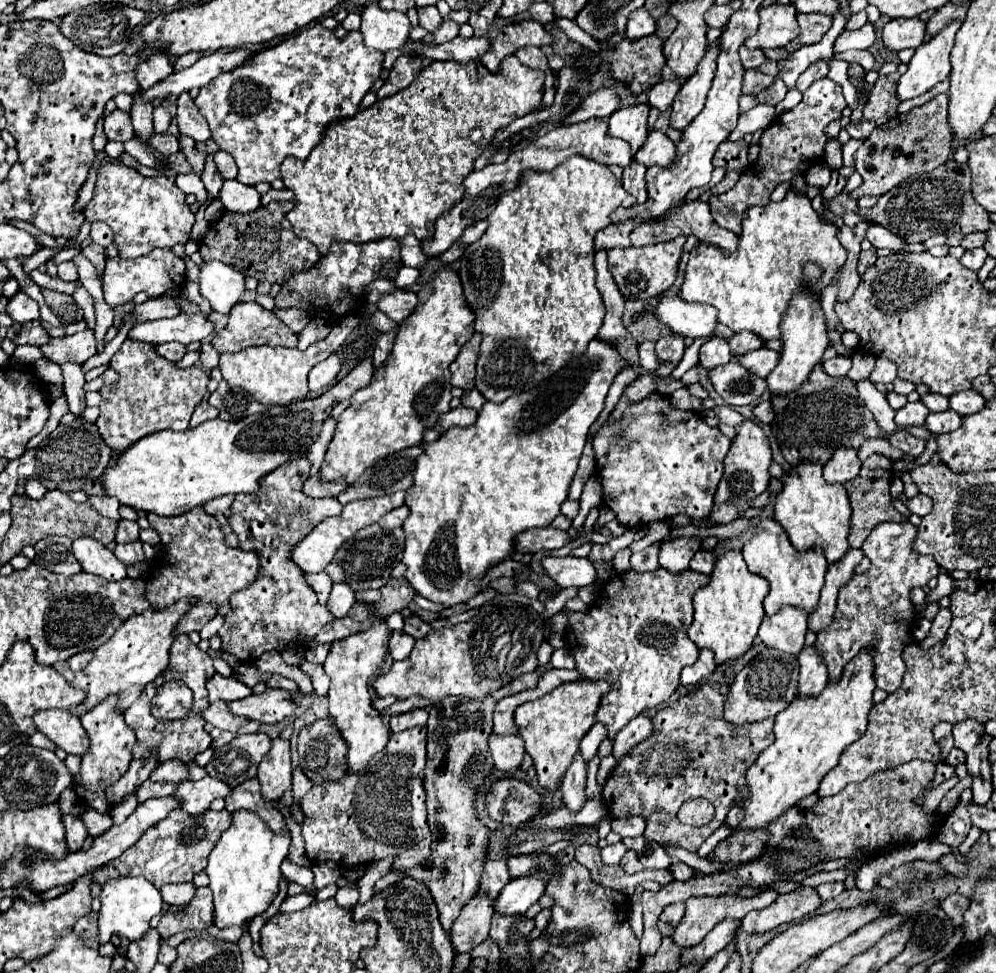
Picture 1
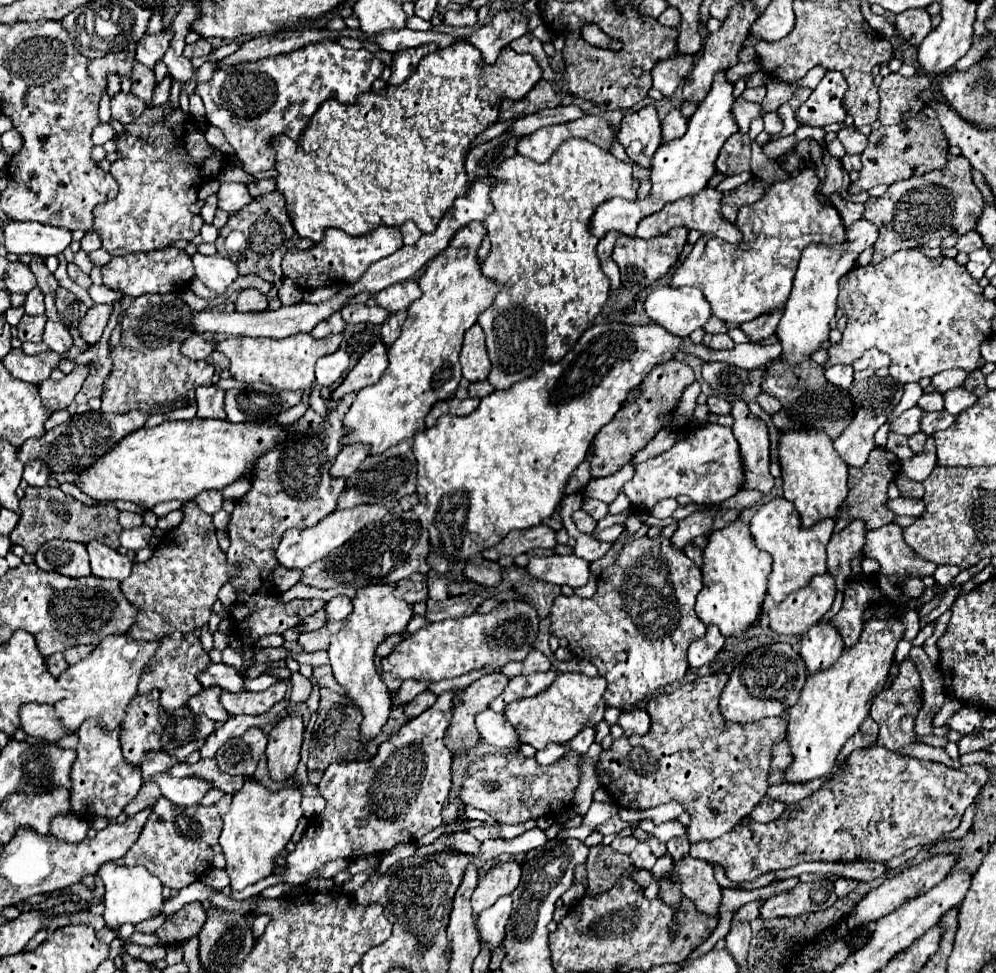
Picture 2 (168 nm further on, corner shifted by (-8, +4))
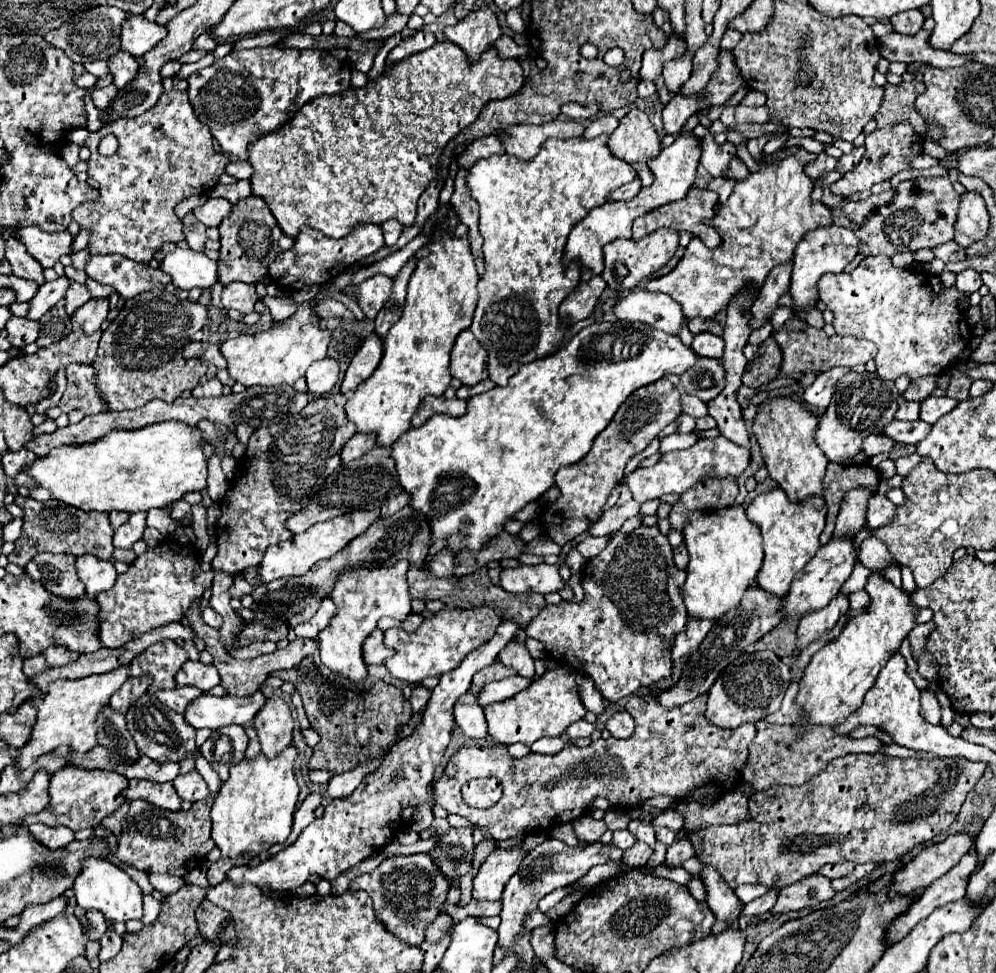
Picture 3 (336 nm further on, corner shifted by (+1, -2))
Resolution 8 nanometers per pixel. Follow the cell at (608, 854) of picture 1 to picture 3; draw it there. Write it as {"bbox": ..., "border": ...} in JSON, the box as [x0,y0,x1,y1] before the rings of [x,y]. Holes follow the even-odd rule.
{"bbox":[613,830,635,850],"border":[[[617,830],[617,832],[613,832],[613,844],[621,850],[627,850],[635,844],[635,838],[633,838],[633,834],[629,834],[629,830]]]}

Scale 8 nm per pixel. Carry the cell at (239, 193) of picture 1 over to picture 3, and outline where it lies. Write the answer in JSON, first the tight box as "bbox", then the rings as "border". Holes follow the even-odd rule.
{"bbox":[193,198,231,226],"border":[[[209,198],[203,206],[195,208],[193,214],[205,224],[205,226],[219,226],[225,216],[229,216],[231,204],[225,198]]]}

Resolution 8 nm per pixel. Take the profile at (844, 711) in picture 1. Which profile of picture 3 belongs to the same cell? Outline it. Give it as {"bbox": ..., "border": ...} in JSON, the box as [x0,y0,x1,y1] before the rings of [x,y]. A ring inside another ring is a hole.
{"bbox":[795,572,919,728],"border":[[[877,572],[867,578],[865,590],[871,596],[871,606],[867,608],[867,612],[851,618],[837,640],[829,642],[813,654],[803,672],[795,704],[805,716],[799,720],[797,728],[809,728],[815,724],[843,724],[861,706],[865,694],[875,684],[877,674],[881,672],[885,662],[899,650],[901,640],[909,634],[909,630],[917,626],[915,614],[919,608],[913,606],[907,592],[895,588]]]}

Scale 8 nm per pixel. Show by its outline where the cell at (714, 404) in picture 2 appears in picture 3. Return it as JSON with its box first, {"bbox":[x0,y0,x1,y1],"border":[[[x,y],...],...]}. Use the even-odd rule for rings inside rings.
{"bbox":[681,394,707,418],"border":[[[683,394],[681,396],[681,404],[683,404],[683,412],[693,416],[693,418],[703,418],[707,416],[707,404],[703,400],[699,400],[697,396],[689,396],[689,394]]]}

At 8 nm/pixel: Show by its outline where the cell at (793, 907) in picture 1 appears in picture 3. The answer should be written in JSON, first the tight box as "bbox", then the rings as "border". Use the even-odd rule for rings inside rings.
{"bbox":[771,874,835,914],"border":[[[813,874],[801,882],[781,888],[775,906],[771,908],[771,914],[785,914],[785,912],[803,910],[803,908],[817,908],[819,904],[831,900],[833,896],[835,892],[831,888],[831,882],[821,874]]]}

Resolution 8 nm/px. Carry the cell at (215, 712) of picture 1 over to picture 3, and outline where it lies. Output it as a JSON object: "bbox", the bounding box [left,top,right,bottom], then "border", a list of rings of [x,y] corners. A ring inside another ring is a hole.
{"bbox":[157,686,203,714],"border":[[[185,686],[185,688],[177,688],[177,690],[165,690],[165,692],[157,692],[157,698],[159,702],[163,702],[165,706],[169,706],[171,710],[179,712],[179,714],[185,714],[187,706],[199,698],[203,692],[193,688],[193,686]]]}

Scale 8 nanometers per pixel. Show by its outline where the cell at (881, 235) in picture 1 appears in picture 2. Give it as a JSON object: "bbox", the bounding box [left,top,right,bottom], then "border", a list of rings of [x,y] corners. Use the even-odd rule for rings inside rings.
{"bbox":[778,220,878,364],"border":[[[856,220],[856,224],[850,224],[846,228],[846,240],[844,244],[838,246],[828,246],[828,244],[808,244],[802,252],[798,272],[794,276],[794,286],[792,294],[786,302],[784,316],[778,324],[778,338],[784,346],[784,358],[790,364],[798,364],[806,358],[812,356],[814,350],[822,346],[822,342],[828,340],[830,332],[830,320],[834,318],[836,312],[836,296],[838,296],[838,280],[848,274],[854,264],[858,254],[862,254],[866,248],[874,246],[878,238],[878,228],[870,224],[868,220]]]}

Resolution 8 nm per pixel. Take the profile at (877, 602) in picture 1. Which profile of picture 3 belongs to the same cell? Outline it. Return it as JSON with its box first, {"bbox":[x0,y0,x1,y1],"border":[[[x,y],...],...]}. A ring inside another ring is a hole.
{"bbox":[859,536,895,572],"border":[[[869,536],[861,542],[861,554],[859,554],[859,562],[873,570],[873,572],[881,572],[883,568],[895,564],[893,554],[889,552],[889,548],[875,536]]]}

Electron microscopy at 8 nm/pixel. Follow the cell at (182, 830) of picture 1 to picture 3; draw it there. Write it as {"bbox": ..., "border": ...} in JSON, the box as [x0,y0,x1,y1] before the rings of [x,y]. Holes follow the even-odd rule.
{"bbox":[115,800,215,878],"border":[[[133,800],[123,820],[115,856],[147,874],[173,874],[185,878],[215,846],[211,840],[211,806],[213,800],[197,800],[187,812],[161,810],[145,800]]]}

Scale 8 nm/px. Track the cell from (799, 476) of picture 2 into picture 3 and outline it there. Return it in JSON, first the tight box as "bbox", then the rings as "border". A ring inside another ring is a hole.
{"bbox":[753,396,829,502],"border":[[[783,396],[767,398],[761,404],[761,410],[755,418],[753,432],[761,446],[761,454],[769,470],[769,476],[777,482],[781,490],[785,490],[791,502],[805,502],[807,498],[825,494],[823,476],[827,472],[829,460],[825,458],[825,454],[821,454],[815,442],[817,424],[817,418],[813,418],[801,402]]]}

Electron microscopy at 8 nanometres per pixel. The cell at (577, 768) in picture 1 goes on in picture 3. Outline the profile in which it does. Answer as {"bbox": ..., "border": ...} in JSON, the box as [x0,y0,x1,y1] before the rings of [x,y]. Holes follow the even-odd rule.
{"bbox":[567,720,595,744],"border":[[[587,720],[575,722],[575,724],[569,726],[569,730],[567,730],[567,736],[571,738],[569,744],[573,744],[573,740],[577,740],[577,738],[589,738],[589,736],[593,734],[593,730],[595,730],[595,724],[589,724]]]}

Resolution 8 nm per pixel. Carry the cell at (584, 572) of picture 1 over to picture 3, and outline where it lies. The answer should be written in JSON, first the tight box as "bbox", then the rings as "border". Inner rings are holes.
{"bbox":[501,564,565,592],"border":[[[537,564],[537,566],[519,566],[519,568],[505,568],[501,572],[501,586],[507,592],[561,592],[565,582],[559,574],[557,566],[551,564]]]}

